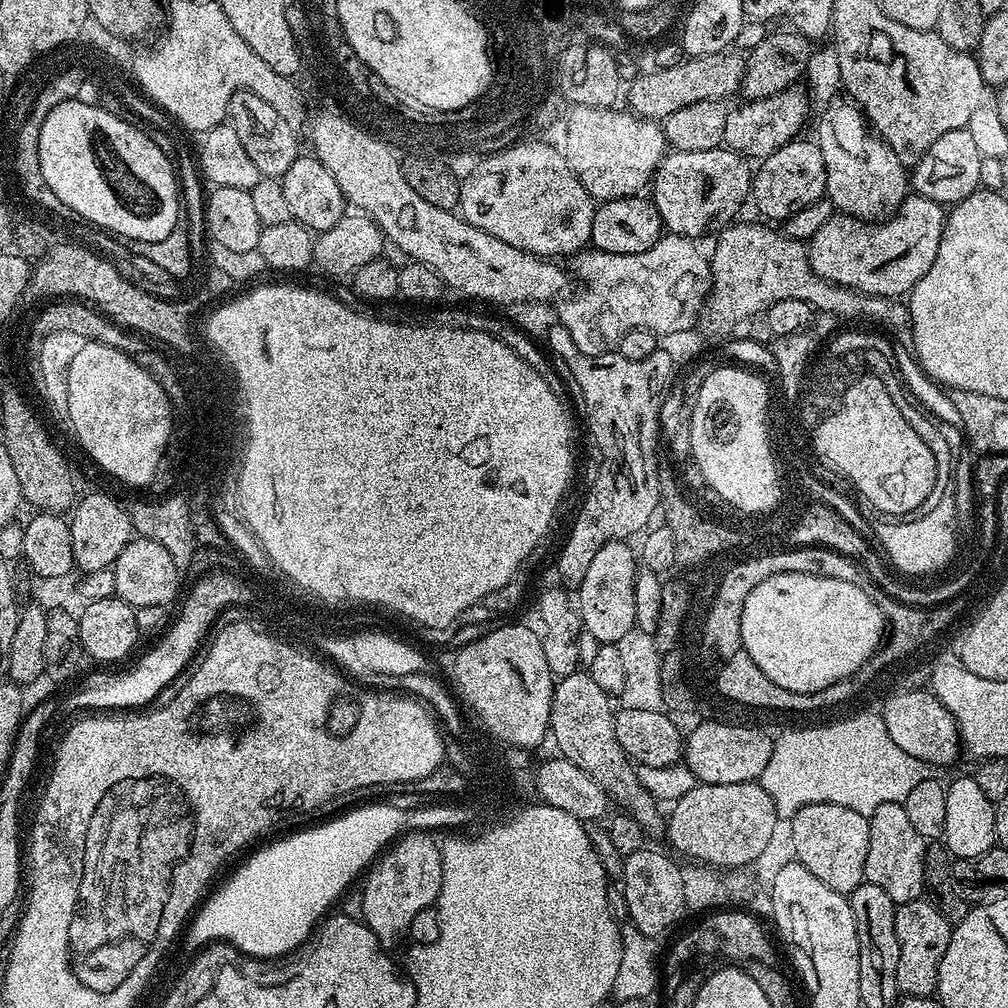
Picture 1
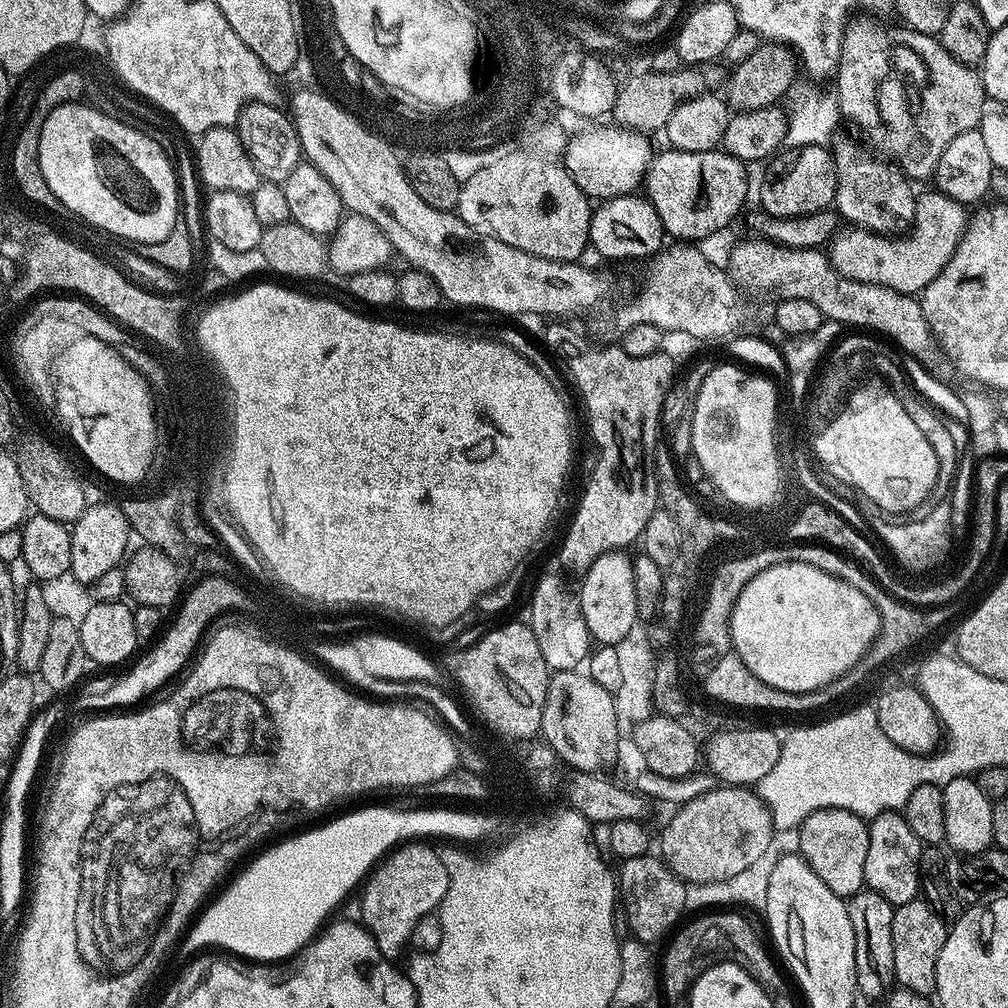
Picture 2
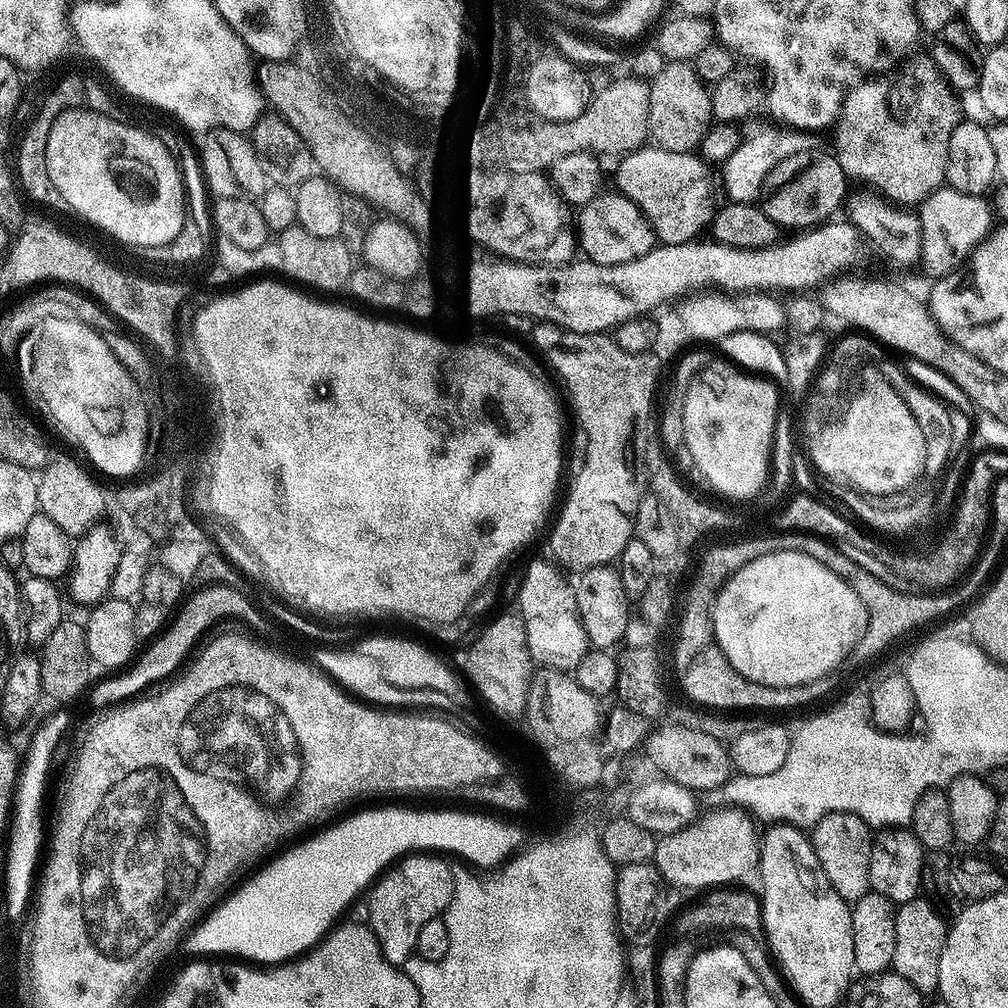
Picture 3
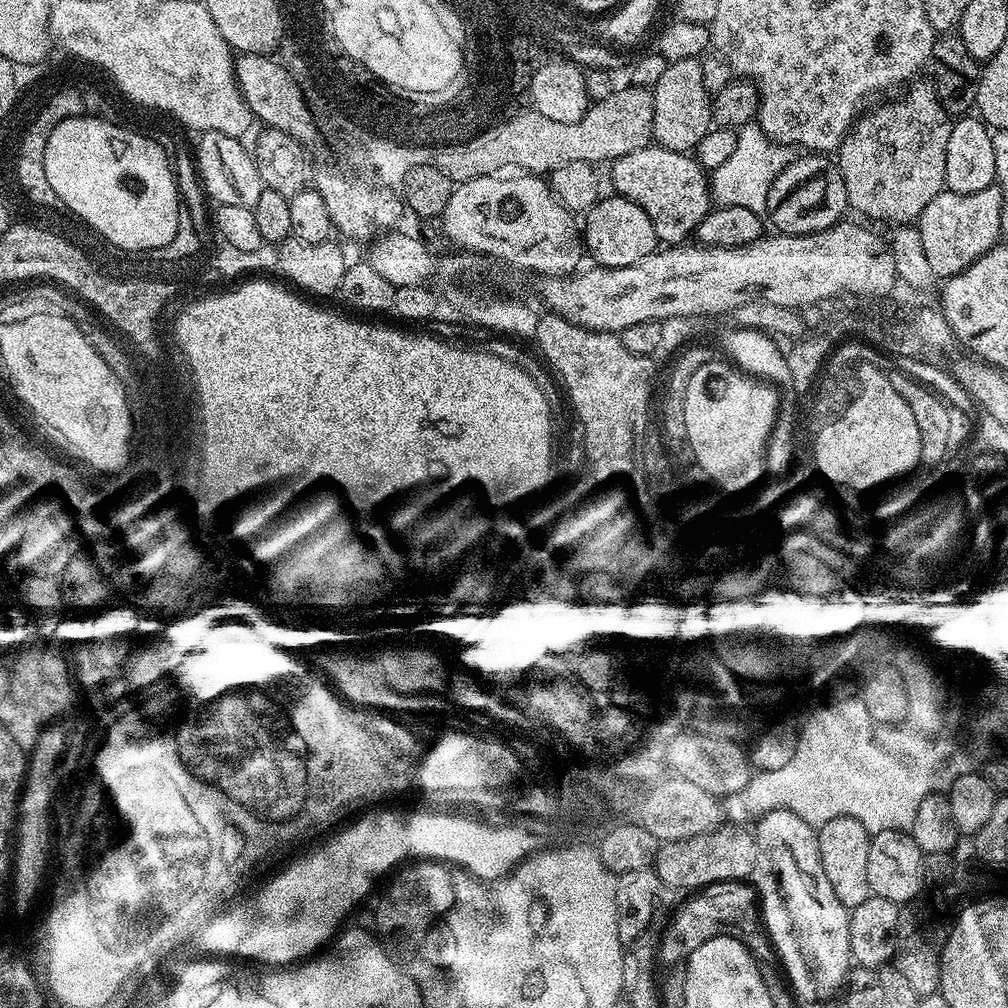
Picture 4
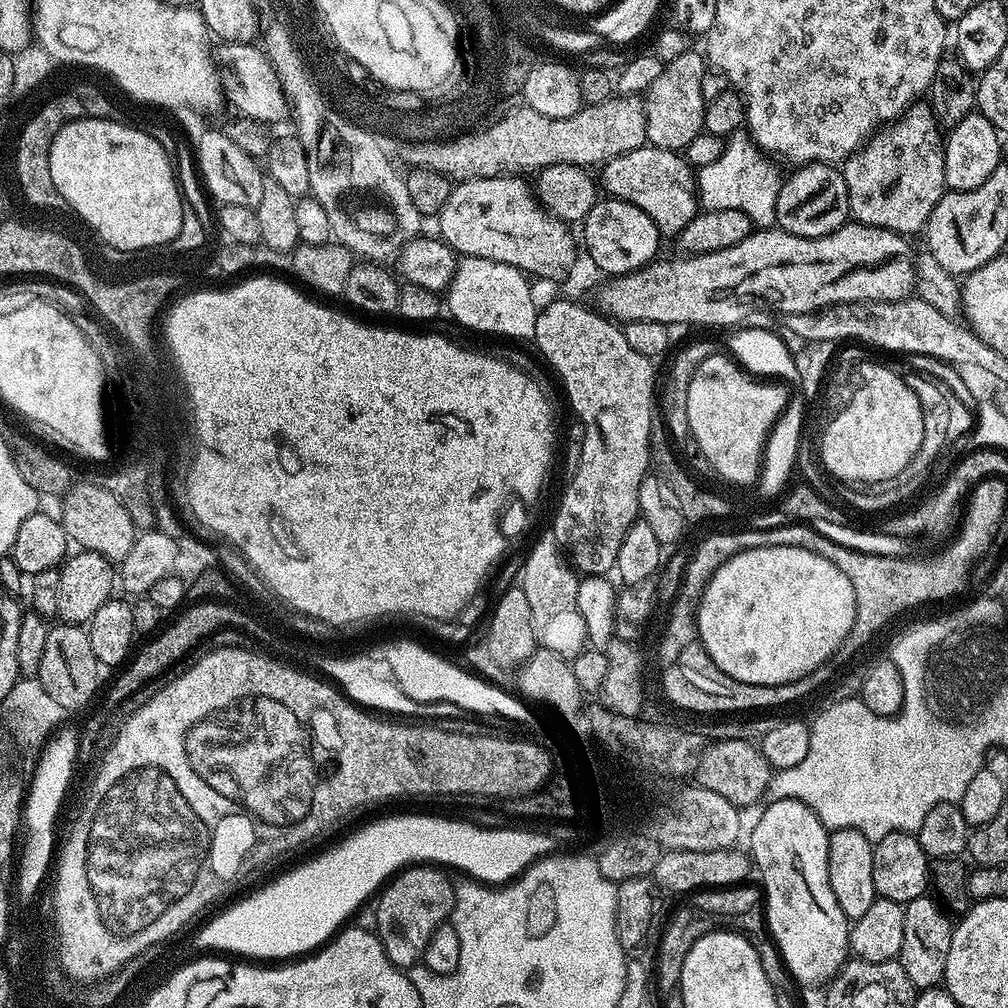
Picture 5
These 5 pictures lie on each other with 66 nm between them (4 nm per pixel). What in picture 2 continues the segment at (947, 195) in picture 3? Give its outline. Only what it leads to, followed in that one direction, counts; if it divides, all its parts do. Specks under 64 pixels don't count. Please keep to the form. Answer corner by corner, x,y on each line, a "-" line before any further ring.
939,190
931,191
924,193
921,191
917,195
915,225
911,231
901,235
899,238
880,236
876,232
868,231
867,228
853,227
848,230
852,232
841,231
830,244
830,249
832,248
832,252
830,251
832,267
854,282
886,286
890,290
905,294
923,293
927,284
934,278
938,278
938,274
946,266
946,262
950,262
950,258
956,252
958,242
964,236
966,227
965,205
959,204
958,201
945,196

